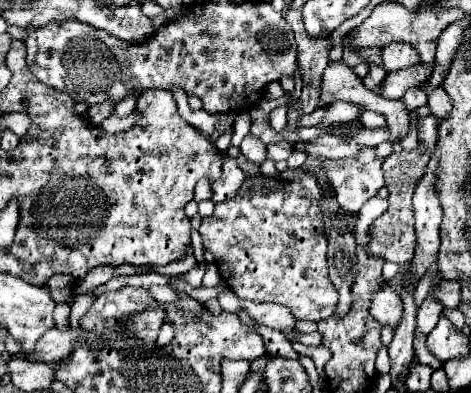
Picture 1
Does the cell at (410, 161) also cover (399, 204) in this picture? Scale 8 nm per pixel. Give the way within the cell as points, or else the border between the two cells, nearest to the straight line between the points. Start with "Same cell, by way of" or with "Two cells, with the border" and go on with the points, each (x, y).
Same cell, by way of (409, 185)

